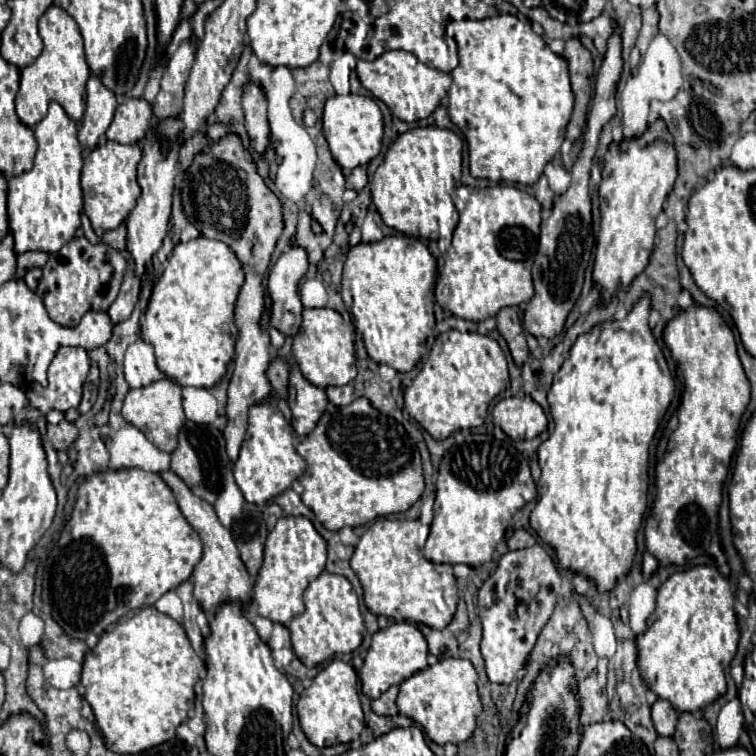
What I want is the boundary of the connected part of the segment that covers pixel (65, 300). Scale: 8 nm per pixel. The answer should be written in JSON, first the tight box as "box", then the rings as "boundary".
{"box":[35,237,127,327],"boundary":[[[77,237],[63,245],[63,249],[59,249],[57,253],[49,255],[35,293],[43,299],[45,309],[55,323],[63,327],[75,327],[87,311],[107,311],[111,307],[111,303],[119,295],[125,267],[127,261],[117,249],[105,243],[91,245],[85,237]]]}

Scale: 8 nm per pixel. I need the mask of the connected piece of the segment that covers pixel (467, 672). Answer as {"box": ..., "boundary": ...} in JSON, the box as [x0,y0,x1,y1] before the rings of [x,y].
{"box":[397,659,481,745],"boundary":[[[443,659],[427,669],[421,669],[399,685],[397,707],[401,715],[419,723],[437,745],[467,741],[473,735],[481,713],[475,667],[467,659]]]}

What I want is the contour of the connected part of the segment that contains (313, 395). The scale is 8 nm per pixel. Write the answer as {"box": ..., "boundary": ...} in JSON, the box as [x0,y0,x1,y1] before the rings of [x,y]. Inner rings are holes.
{"box":[287,365,327,435],"boundary":[[[291,365],[289,373],[289,397],[287,403],[293,413],[293,429],[299,435],[307,435],[327,407],[325,389],[309,383],[297,365]]]}

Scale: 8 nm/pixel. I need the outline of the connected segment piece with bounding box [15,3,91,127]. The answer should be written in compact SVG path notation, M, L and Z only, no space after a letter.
M51 5L39 19L39 35L43 39L43 51L41 55L27 67L21 69L21 87L15 99L17 115L19 119L35 127L45 115L51 101L57 101L71 119L81 121L83 117L83 105L85 105L85 85L91 75L91 69L85 61L83 53L83 37L79 33L79 25L75 25L73 17L67 17L59 5Z

